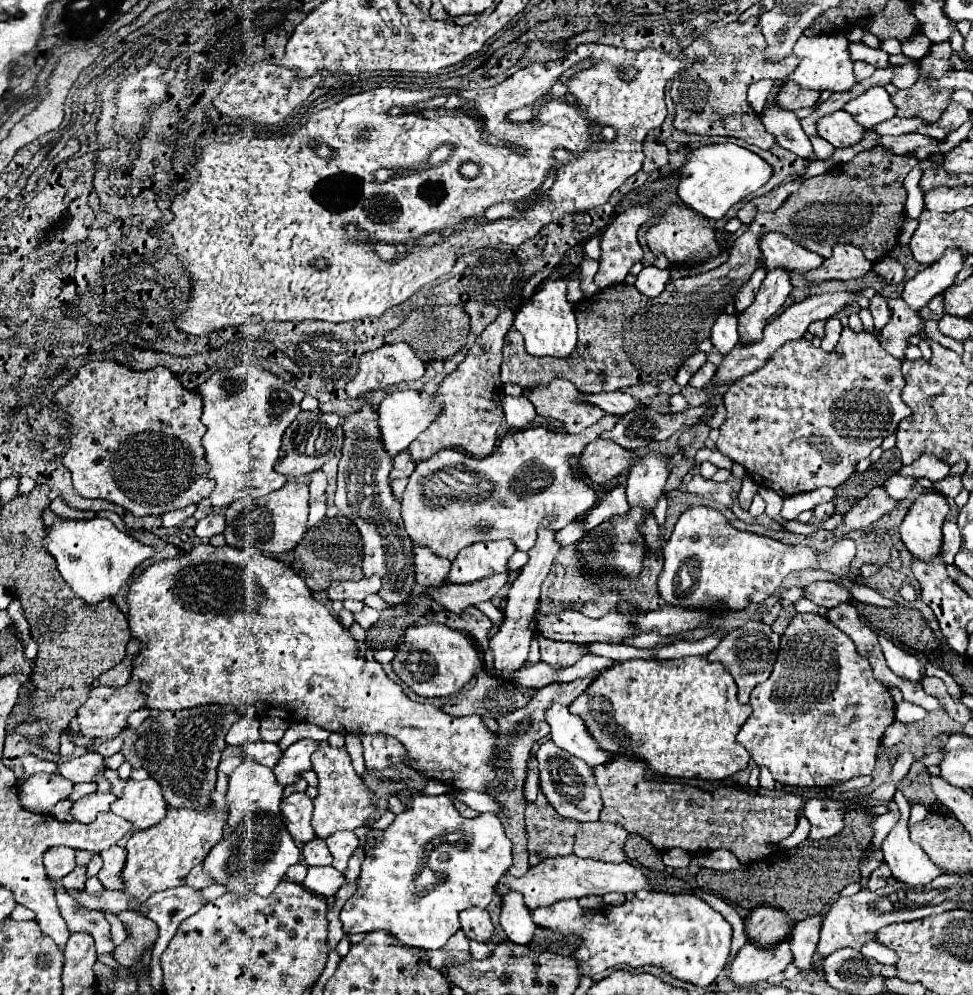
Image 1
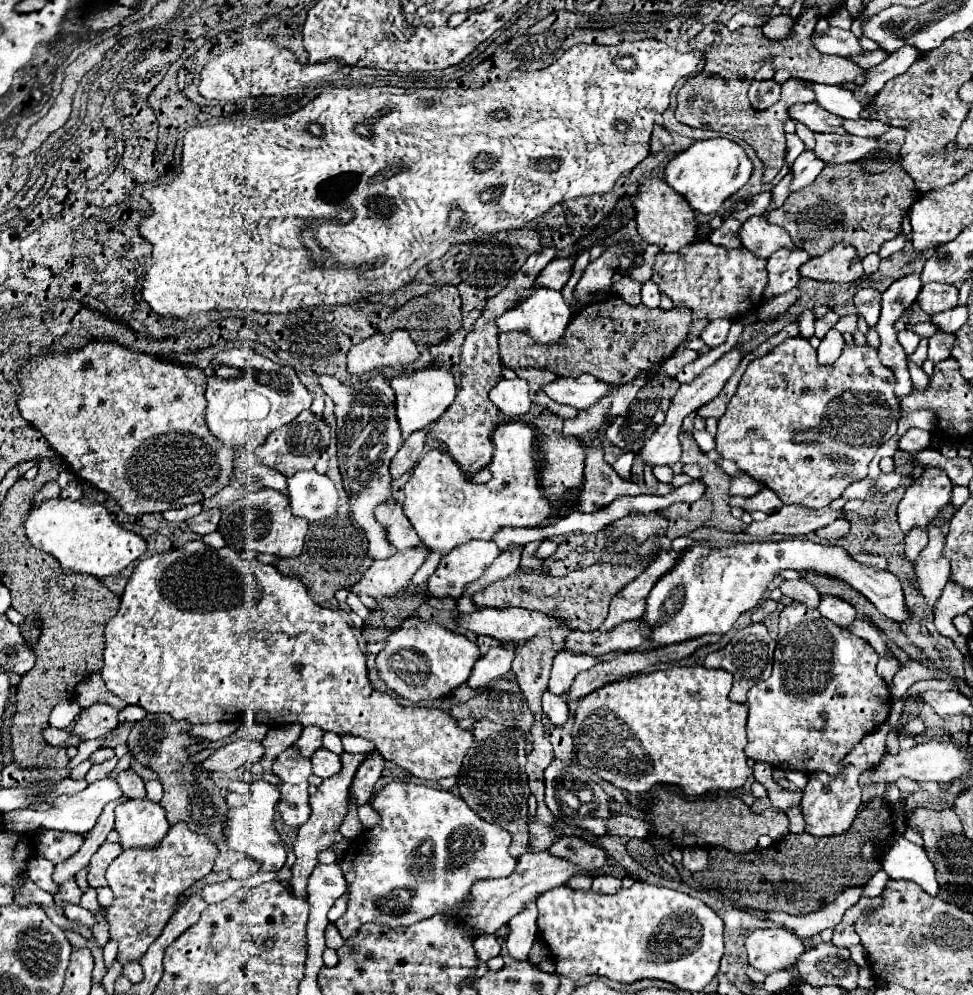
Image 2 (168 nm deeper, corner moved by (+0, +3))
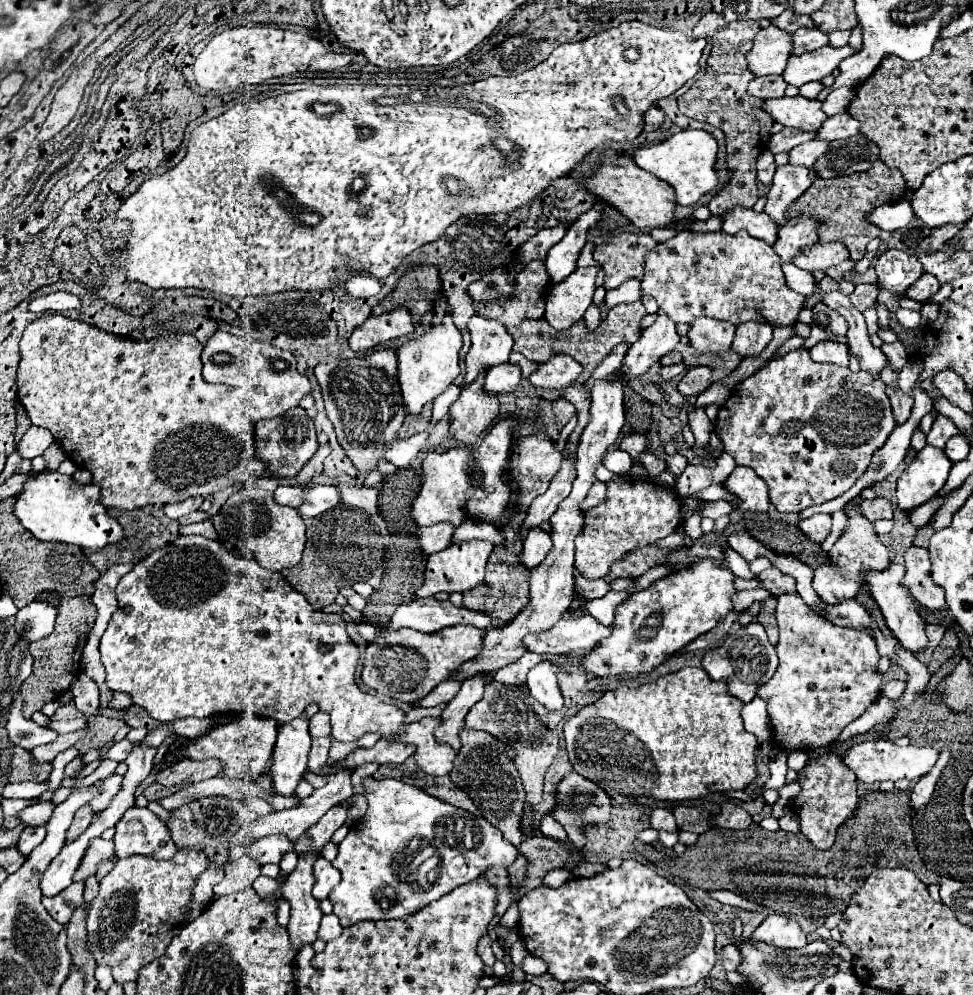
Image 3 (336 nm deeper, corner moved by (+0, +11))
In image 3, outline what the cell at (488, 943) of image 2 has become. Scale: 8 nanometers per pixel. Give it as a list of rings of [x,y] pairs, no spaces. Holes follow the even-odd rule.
[[[487,934],[479,940],[477,954],[483,960],[483,964],[487,964],[487,966],[493,966],[495,964],[495,956],[493,956],[493,950],[491,950],[491,938]]]

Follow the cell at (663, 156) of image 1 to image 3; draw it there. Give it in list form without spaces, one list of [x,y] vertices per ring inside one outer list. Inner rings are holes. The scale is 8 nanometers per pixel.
[[[653,106],[653,108],[649,108],[647,112],[645,112],[645,116],[643,116],[643,124],[645,124],[645,132],[653,132],[653,130],[657,130],[659,126],[661,126],[661,122],[663,122],[663,118],[665,118],[665,114],[657,108],[657,106]]]

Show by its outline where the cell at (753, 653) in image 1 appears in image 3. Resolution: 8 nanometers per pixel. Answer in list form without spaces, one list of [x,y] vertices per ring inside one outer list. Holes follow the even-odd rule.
[[[753,622],[749,626],[739,628],[735,634],[727,636],[725,642],[709,650],[703,656],[703,668],[711,676],[711,680],[725,680],[729,686],[729,694],[737,696],[741,702],[751,702],[757,694],[757,688],[765,684],[777,670],[777,652],[773,644],[767,640],[767,634],[761,624]]]

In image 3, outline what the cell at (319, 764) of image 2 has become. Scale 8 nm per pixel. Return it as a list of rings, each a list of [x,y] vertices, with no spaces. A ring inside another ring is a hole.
[[[313,738],[311,750],[309,750],[309,770],[311,772],[319,772],[329,756],[329,746],[331,746],[331,738]]]

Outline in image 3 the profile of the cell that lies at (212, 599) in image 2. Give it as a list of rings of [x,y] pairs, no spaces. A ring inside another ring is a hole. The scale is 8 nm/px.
[[[179,536],[175,542],[165,544],[121,578],[117,600],[119,608],[109,620],[99,646],[107,670],[105,684],[115,692],[131,694],[133,704],[145,708],[151,718],[171,722],[187,716],[207,718],[221,712],[249,710],[287,724],[315,702],[319,710],[331,716],[331,738],[355,742],[367,732],[379,732],[383,738],[397,736],[417,746],[413,758],[423,772],[431,776],[451,772],[453,748],[433,738],[433,730],[441,724],[439,718],[403,724],[403,710],[359,690],[355,684],[359,648],[347,636],[341,614],[315,612],[307,598],[289,588],[279,572],[265,570],[251,558],[229,554],[217,540]]]

